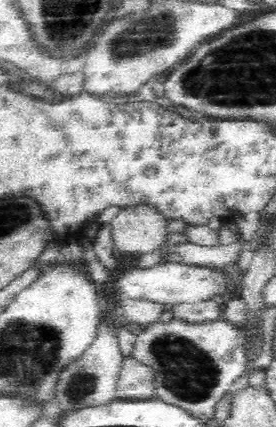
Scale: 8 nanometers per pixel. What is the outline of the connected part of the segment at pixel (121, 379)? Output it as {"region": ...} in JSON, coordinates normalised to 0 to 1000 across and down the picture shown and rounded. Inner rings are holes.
{"region":[[[478,831],[449,841],[420,897],[431,937],[529,937],[562,925],[558,869]]]}

